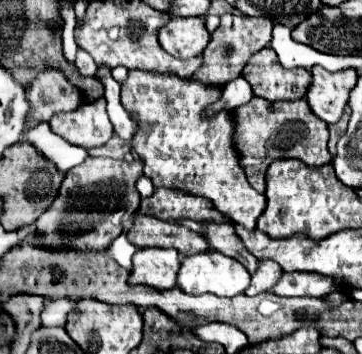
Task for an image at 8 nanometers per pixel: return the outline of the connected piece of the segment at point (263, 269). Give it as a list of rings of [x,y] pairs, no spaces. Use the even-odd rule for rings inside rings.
[[[259,261],[255,277],[253,277],[253,281],[245,293],[247,295],[259,295],[263,291],[269,291],[271,287],[275,287],[279,283],[281,277],[283,277],[283,271],[279,269],[279,265],[275,265],[275,261]]]

